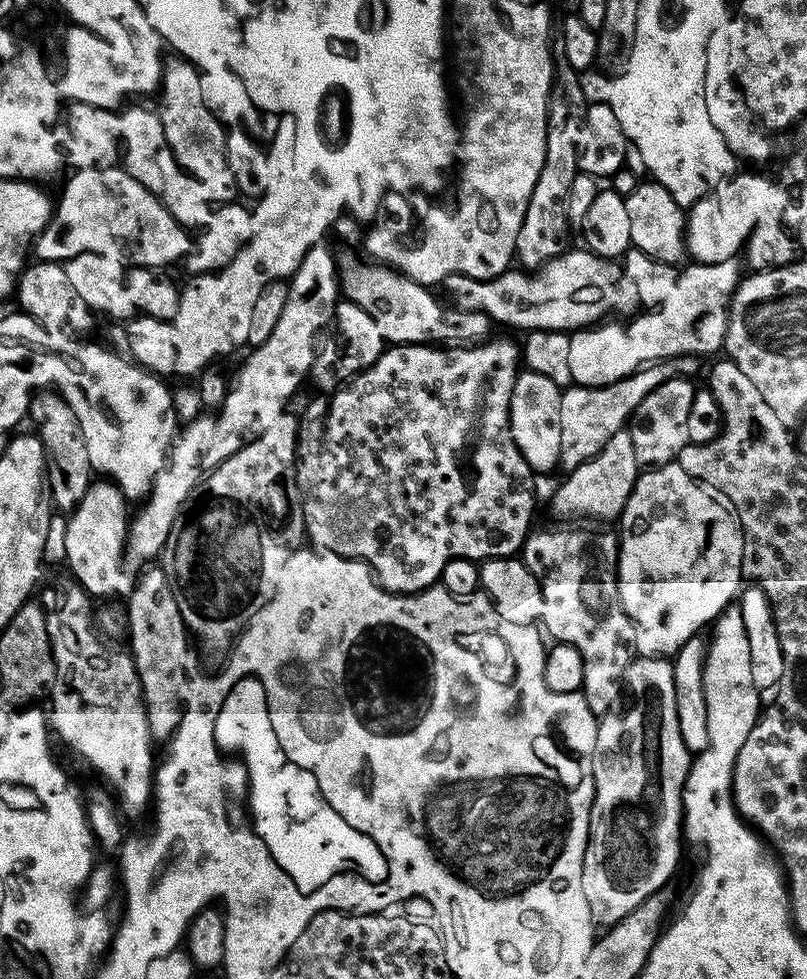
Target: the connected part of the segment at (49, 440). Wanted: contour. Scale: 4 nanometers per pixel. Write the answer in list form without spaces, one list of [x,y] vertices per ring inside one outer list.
[[[55,391],[43,393],[40,400],[40,429],[38,435],[44,441],[46,457],[46,492],[52,495],[52,500],[64,511],[71,513],[72,509],[82,502],[90,483],[90,465],[87,460],[86,446],[79,430],[76,416],[64,398]]]

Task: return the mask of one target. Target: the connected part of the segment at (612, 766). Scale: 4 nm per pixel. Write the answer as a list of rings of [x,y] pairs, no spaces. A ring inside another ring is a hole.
[[[640,656],[633,659],[632,663],[624,672],[623,679],[626,681],[626,688],[632,691],[632,701],[628,704],[628,709],[625,712],[620,712],[617,716],[615,714],[608,714],[599,721],[598,735],[596,737],[596,755],[592,757],[594,762],[594,794],[592,795],[592,807],[588,809],[588,845],[586,846],[586,854],[584,855],[584,869],[582,870],[582,890],[586,894],[586,902],[590,902],[590,910],[592,911],[593,921],[597,925],[601,924],[601,929],[607,930],[612,927],[613,924],[618,923],[622,918],[626,918],[626,914],[630,914],[630,910],[634,910],[646,898],[657,895],[661,891],[660,887],[671,878],[676,872],[676,863],[680,860],[680,836],[682,840],[682,829],[684,827],[684,783],[688,781],[688,774],[690,771],[690,765],[688,765],[688,759],[690,759],[690,753],[688,748],[682,742],[682,734],[678,730],[678,710],[676,709],[676,695],[674,694],[674,674],[672,673],[672,664],[669,663],[665,657],[662,656]]]

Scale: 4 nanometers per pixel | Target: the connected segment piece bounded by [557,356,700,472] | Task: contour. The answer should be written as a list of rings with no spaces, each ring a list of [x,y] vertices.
[[[676,356],[667,360],[655,361],[634,371],[614,383],[602,387],[570,386],[560,396],[559,402],[559,448],[557,457],[565,471],[572,471],[582,462],[588,461],[611,443],[627,425],[637,406],[647,394],[658,386],[678,376],[690,378],[698,370],[699,359],[694,356]]]

